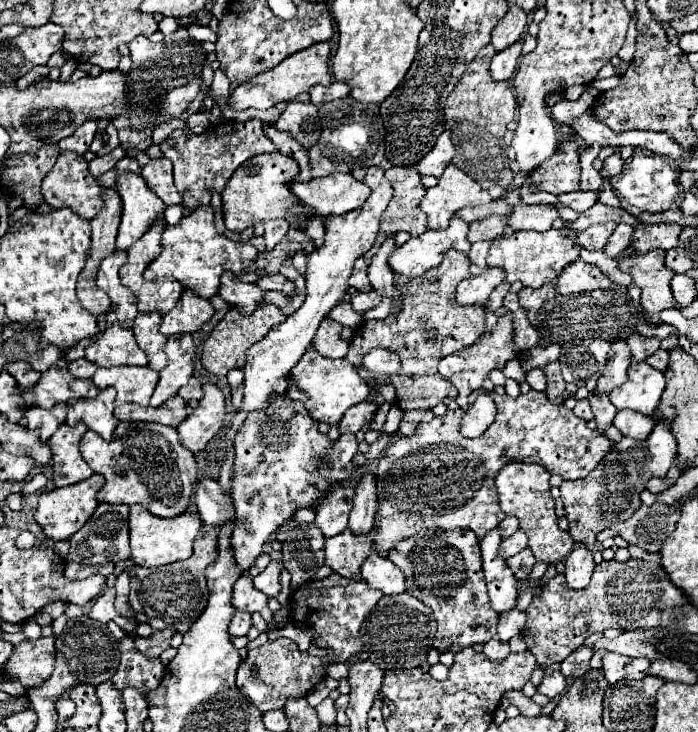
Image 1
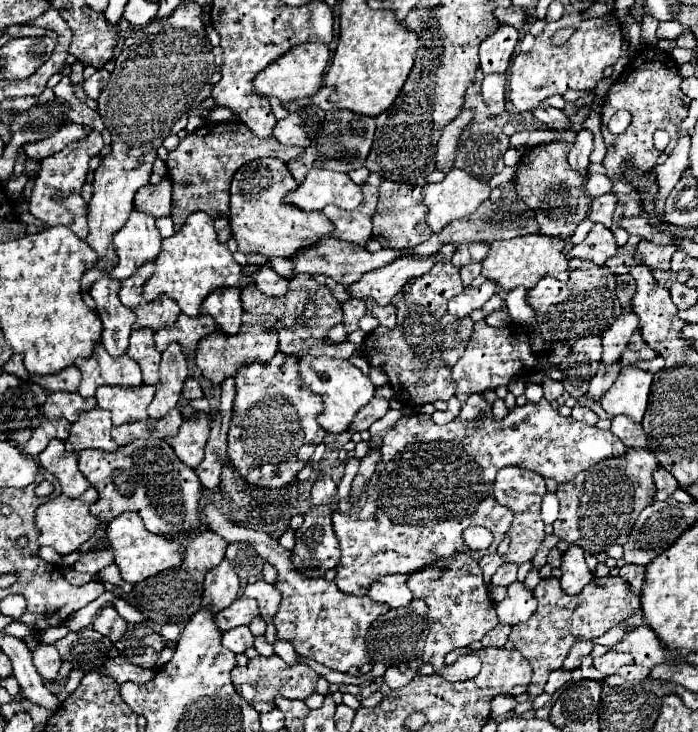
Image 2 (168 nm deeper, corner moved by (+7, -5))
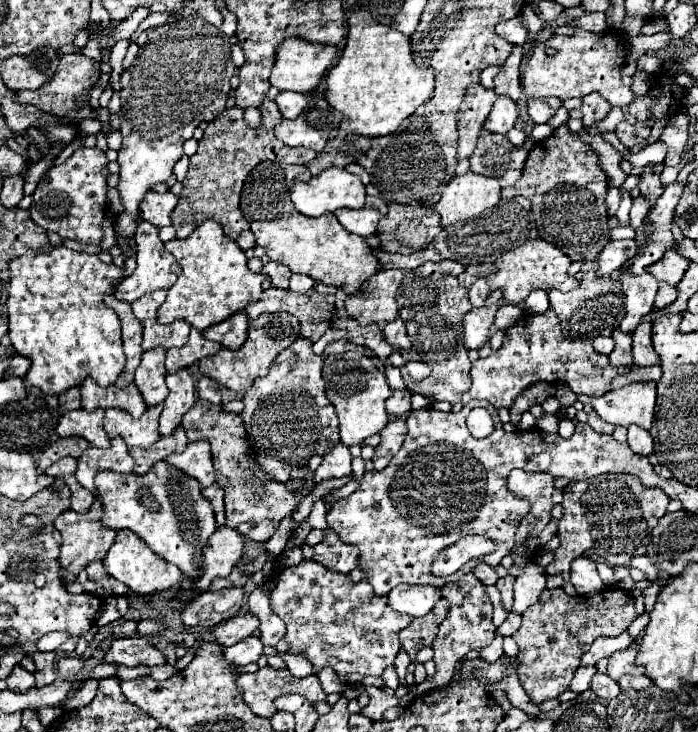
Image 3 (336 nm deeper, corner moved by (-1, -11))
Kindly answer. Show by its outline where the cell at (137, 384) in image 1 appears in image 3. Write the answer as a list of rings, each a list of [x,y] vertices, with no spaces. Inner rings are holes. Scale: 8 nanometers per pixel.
[[[163,406],[147,410],[139,420],[133,420],[127,412],[121,412],[117,408],[105,410],[105,432],[109,438],[121,436],[129,448],[149,448],[153,446],[161,436],[157,432],[157,420]]]

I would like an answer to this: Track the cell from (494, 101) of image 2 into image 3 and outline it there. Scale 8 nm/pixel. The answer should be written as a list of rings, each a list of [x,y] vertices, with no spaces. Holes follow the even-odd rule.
[[[499,96],[497,102],[493,104],[493,110],[489,112],[485,120],[485,130],[495,132],[495,134],[507,134],[517,122],[517,104],[509,98]]]

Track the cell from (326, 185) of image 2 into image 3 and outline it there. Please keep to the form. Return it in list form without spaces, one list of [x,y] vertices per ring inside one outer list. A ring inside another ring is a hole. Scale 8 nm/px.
[[[329,168],[319,176],[313,176],[309,182],[295,182],[295,186],[291,188],[291,200],[301,214],[317,218],[339,208],[361,208],[365,204],[365,186],[359,176],[349,174],[345,168]]]

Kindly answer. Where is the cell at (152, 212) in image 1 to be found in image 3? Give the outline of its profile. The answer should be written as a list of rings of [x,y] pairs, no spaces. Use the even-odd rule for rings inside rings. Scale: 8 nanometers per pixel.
[[[143,220],[143,222],[137,226],[135,240],[137,240],[137,268],[135,268],[135,272],[133,272],[131,276],[127,276],[127,278],[121,282],[121,286],[119,286],[117,292],[115,292],[115,298],[117,298],[117,300],[129,302],[129,304],[135,302],[135,300],[139,300],[139,298],[145,296],[145,294],[155,292],[155,290],[167,290],[167,288],[171,288],[171,286],[177,282],[177,272],[173,270],[175,260],[173,260],[173,256],[169,256],[169,254],[165,252],[163,242],[161,242],[159,236],[157,236],[157,228],[155,228],[153,224],[149,224],[149,222]]]

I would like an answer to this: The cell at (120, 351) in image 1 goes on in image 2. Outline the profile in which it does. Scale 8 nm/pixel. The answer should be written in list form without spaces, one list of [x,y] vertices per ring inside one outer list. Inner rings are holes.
[[[97,342],[93,354],[89,358],[79,358],[75,366],[81,370],[83,380],[79,386],[79,394],[89,398],[95,396],[95,388],[101,384],[121,384],[121,386],[139,386],[141,368],[127,354],[113,358],[107,354],[101,342]]]

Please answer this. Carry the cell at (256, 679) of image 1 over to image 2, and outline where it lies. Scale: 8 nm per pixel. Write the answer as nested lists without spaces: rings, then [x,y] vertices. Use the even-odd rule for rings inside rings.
[[[273,654],[269,658],[257,656],[257,658],[249,660],[245,666],[235,666],[231,670],[231,680],[233,680],[233,686],[235,686],[237,694],[241,698],[245,698],[245,702],[249,702],[259,714],[271,712],[275,708],[275,704],[273,704],[275,696],[305,700],[307,696],[311,696],[315,692],[317,678],[319,676],[309,666],[305,666],[305,664],[287,664],[277,654]]]

